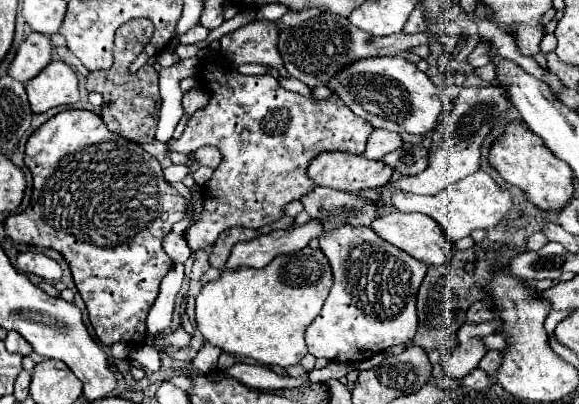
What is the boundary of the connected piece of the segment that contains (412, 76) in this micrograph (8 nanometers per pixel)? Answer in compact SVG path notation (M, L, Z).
M379 57L361 59L345 67L329 85L331 93L337 93L347 107L377 129L395 133L417 133L425 135L435 131L445 111L445 103L439 99L437 85L409 63L405 57Z

